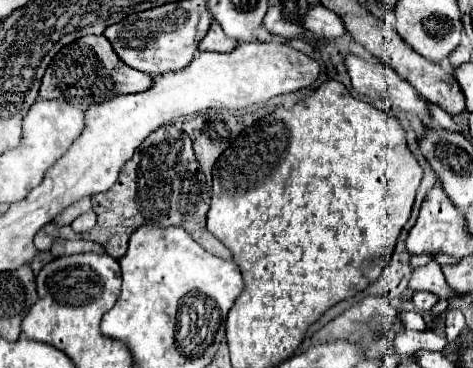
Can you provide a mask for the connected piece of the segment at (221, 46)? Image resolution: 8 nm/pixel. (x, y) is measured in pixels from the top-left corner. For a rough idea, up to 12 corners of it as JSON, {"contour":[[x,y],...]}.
{"contour":[[215,21],[201,39],[201,51],[231,53],[237,41],[225,37]]}

